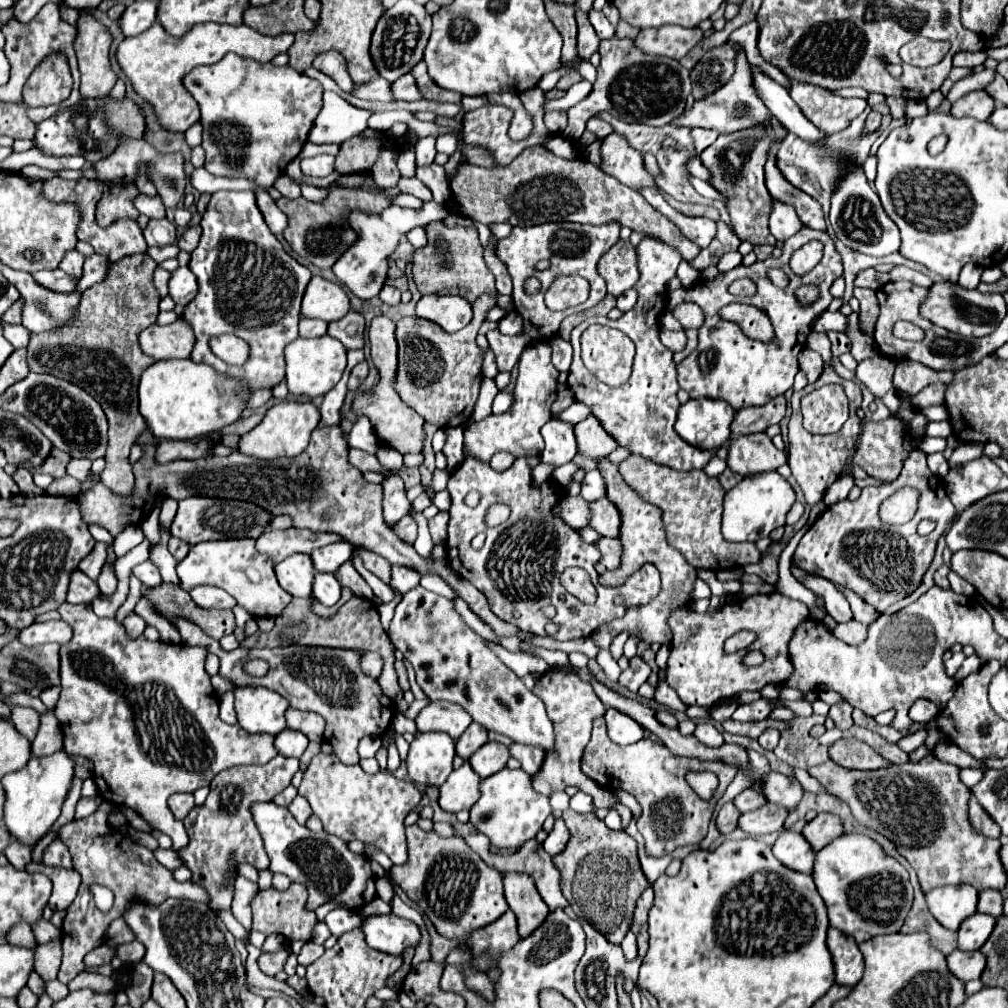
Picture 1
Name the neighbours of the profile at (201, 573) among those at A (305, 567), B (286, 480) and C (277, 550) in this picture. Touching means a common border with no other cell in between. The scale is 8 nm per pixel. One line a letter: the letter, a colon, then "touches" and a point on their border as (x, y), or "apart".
A: touches (280, 584)
B: apart
C: touches (263, 553)

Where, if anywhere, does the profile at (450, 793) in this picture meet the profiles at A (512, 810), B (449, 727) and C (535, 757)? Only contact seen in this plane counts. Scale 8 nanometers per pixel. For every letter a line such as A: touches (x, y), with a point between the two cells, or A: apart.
A: touches (479, 795)
B: apart
C: apart

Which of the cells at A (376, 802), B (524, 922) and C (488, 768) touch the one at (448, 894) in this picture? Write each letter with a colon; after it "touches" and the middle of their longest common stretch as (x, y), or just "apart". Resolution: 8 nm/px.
A: touches (407, 849)
B: touches (503, 892)
C: apart

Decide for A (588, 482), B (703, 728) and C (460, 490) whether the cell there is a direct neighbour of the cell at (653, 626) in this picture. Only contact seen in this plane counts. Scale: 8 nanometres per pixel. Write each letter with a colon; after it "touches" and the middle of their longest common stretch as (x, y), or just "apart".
A: touches (603, 480)
B: apart
C: touches (621, 584)

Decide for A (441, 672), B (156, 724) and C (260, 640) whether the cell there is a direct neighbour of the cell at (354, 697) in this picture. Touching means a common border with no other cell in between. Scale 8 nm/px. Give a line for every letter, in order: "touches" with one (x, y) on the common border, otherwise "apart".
A: apart
B: touches (195, 645)
C: touches (300, 644)

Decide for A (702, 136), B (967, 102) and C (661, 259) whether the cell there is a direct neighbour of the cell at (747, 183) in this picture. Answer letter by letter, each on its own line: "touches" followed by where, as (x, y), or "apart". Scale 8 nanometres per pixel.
A: touches (711, 143)
B: apart
C: apart

